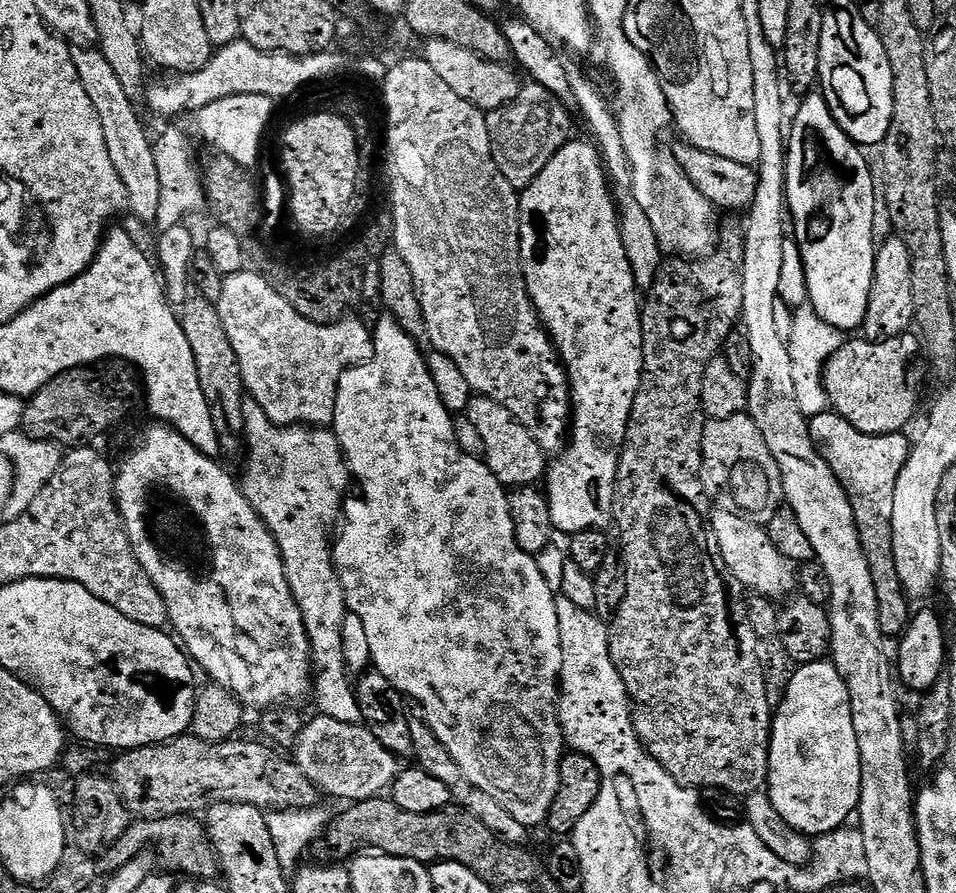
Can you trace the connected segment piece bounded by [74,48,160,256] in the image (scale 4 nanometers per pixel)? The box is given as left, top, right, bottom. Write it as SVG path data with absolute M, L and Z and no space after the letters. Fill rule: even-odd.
M80 48L75 51L79 81L82 82L83 90L90 98L91 107L99 118L111 165L122 178L126 204L132 214L132 217L124 222L125 232L130 234L131 241L138 250L148 256L155 251L156 236L151 226L154 224L160 203L160 182L152 154L152 142L134 112L130 94L120 85L114 69L99 49L90 49Z

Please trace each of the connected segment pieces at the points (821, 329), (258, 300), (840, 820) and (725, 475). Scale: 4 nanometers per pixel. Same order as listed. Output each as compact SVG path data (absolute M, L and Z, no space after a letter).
M804 302L793 309L790 332L786 334L786 348L790 355L792 390L799 412L808 420L826 412L829 409L828 394L824 384L824 367L828 360L846 342L845 333L836 327L822 322L811 303Z
M243 270L238 273L232 273L224 276L222 282L224 285L220 288L220 300L215 301L217 312L220 315L221 324L224 327L226 338L229 339L229 346L236 355L238 374L244 379L242 384L243 391L250 397L252 395L252 404L264 411L264 416L269 422L277 426L324 426L329 423L334 414L334 406L336 405L336 387L342 378L342 374L350 368L355 368L367 361L372 354L372 337L373 333L360 320L352 320L353 318L345 318L336 324L319 324L318 322L310 322L302 314L298 314L298 310L294 310L294 306L290 306L290 302L286 302L286 298L282 298L282 294L278 294L276 285L268 279L267 275L250 270Z
M831 659L805 661L789 677L782 701L772 719L768 747L768 794L779 819L806 838L817 838L843 827L859 805L861 758L851 724L847 686Z
M747 414L722 418L721 420L708 420L705 423L704 433L700 436L700 454L698 476L704 486L702 488L709 497L716 492L730 492L736 486L742 486L742 496L750 496L750 518L749 523L754 525L767 525L767 520L772 520L776 516L776 511L782 508L784 492L782 480L780 478L779 466L773 460L767 449L765 442L755 428L754 422Z

